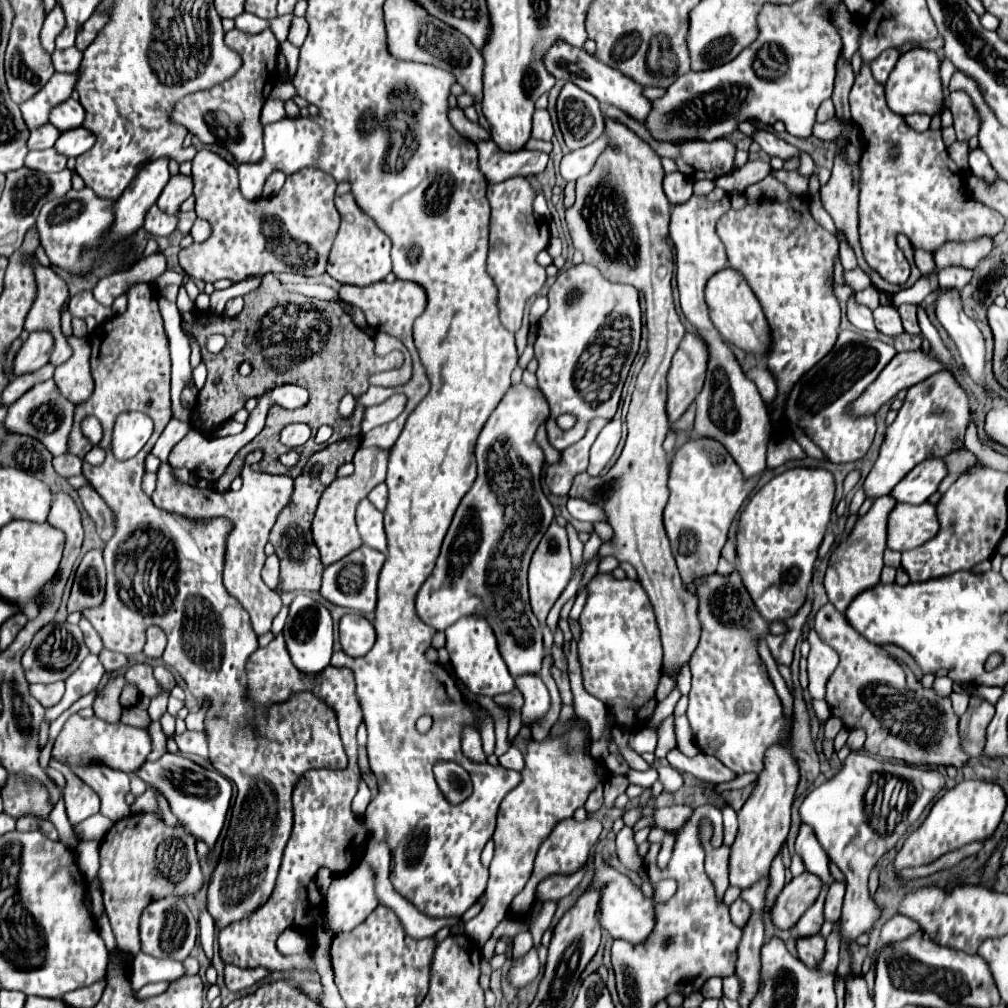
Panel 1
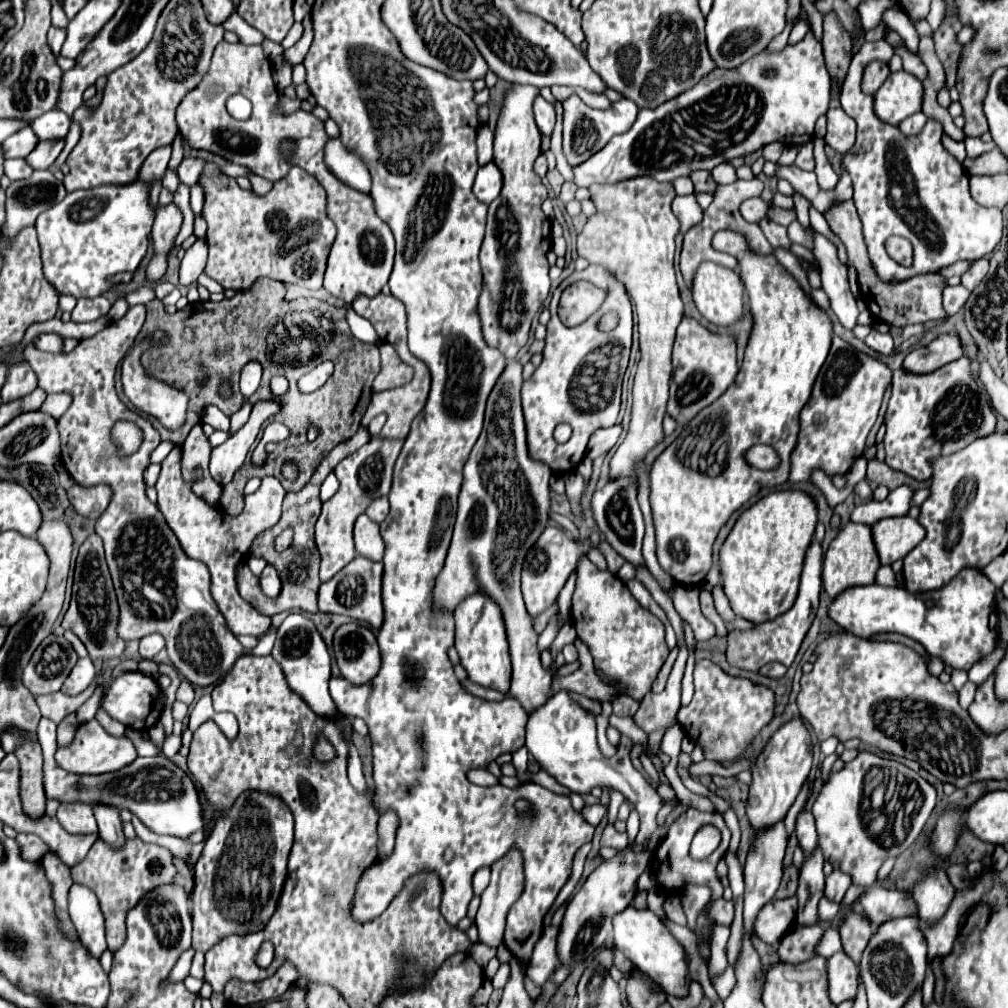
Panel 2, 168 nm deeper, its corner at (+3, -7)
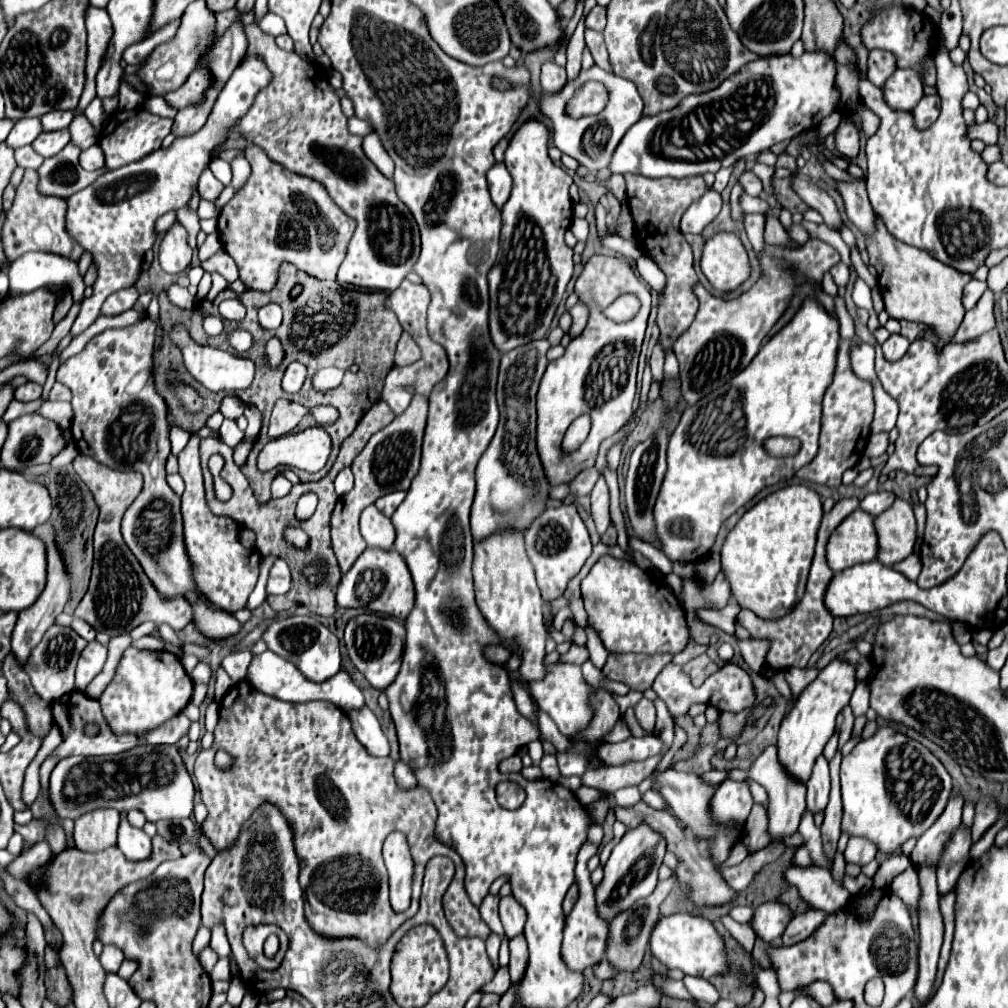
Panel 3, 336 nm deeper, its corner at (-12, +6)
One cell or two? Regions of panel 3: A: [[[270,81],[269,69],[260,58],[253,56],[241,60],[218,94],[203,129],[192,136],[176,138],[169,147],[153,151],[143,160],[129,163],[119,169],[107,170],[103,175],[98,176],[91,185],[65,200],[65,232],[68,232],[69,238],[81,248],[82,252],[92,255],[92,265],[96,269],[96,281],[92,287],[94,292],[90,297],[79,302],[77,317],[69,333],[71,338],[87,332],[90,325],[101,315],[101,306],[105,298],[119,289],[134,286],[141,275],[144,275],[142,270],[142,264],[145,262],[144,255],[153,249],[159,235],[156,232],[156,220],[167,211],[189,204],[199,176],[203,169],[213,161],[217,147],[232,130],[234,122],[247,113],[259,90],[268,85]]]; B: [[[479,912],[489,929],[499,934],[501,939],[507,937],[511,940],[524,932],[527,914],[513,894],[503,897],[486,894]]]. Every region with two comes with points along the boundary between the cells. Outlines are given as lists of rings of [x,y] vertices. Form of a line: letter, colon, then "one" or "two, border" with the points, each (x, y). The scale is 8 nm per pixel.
A: one
B: two, border (500, 896), (498, 900), (498, 918), (505, 936)

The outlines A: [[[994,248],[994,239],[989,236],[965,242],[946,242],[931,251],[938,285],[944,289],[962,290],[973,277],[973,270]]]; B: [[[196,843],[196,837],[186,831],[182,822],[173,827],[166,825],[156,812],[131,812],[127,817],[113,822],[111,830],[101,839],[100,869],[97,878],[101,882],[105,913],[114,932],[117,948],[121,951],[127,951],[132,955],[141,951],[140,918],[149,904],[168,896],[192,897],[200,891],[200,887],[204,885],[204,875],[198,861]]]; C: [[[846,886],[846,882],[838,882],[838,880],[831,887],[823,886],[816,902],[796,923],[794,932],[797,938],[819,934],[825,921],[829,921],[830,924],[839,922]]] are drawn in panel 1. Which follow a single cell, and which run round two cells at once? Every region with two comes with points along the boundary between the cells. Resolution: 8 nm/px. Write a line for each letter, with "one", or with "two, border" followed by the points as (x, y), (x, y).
A: two, border (937, 269), (948, 265), (960, 265), (972, 270)
B: one
C: two, border (829, 887), (822, 908), (825, 920)

